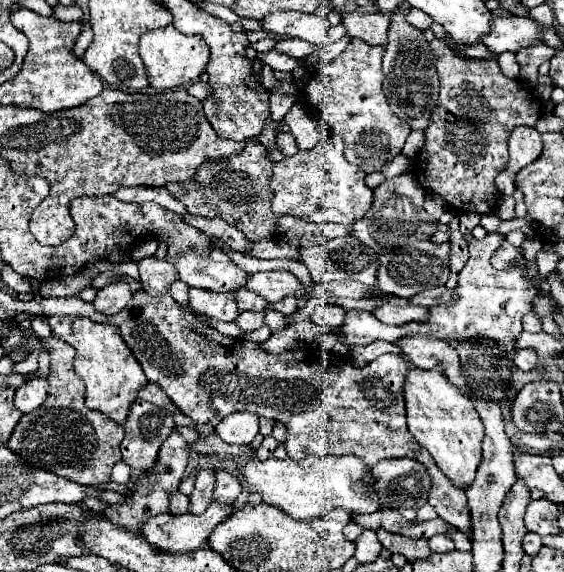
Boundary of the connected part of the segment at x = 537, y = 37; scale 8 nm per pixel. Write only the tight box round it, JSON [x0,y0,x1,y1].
[483,17,545,53]

